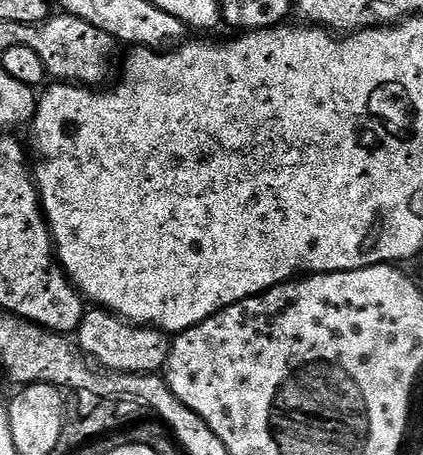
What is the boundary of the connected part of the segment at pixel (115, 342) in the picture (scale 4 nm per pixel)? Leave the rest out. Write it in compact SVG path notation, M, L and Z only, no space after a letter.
M91 308L84 313L77 341L83 353L102 369L126 374L160 373L171 351L171 338L164 331L134 325L102 308Z

